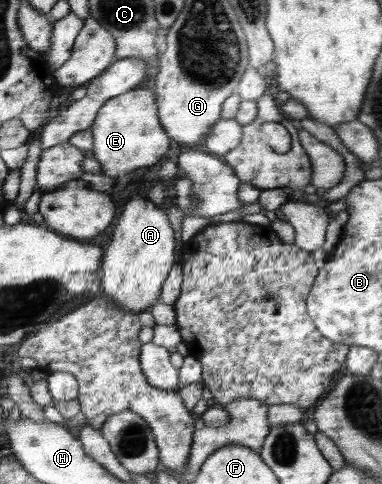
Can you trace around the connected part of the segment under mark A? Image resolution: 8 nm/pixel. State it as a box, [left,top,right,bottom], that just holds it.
[99,194,175,315]

